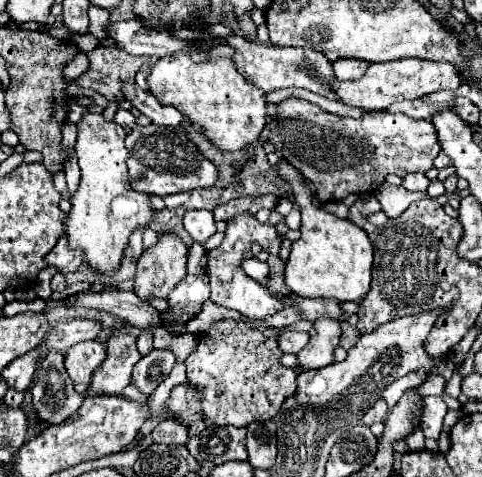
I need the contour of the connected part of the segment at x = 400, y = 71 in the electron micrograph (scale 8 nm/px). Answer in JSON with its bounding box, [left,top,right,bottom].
[333,57,463,111]

